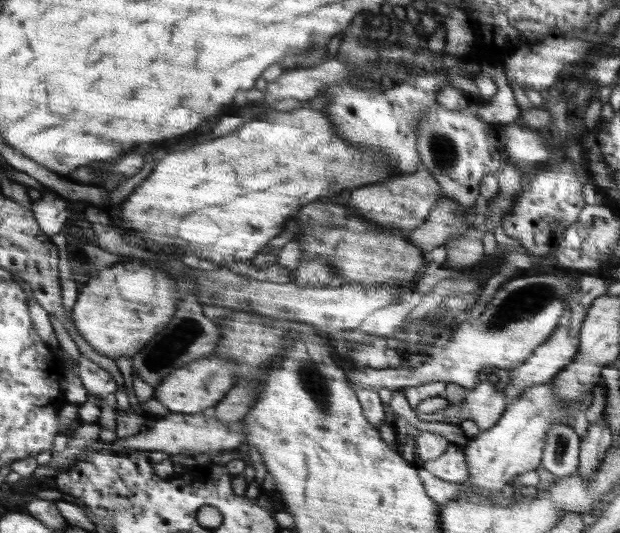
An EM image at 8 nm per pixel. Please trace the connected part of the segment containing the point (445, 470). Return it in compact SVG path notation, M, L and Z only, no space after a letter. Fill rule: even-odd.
M451 446L449 454L445 454L445 458L441 458L437 462L426 462L421 466L447 482L461 483L469 480L469 469L467 469L465 453L463 454L457 446Z

